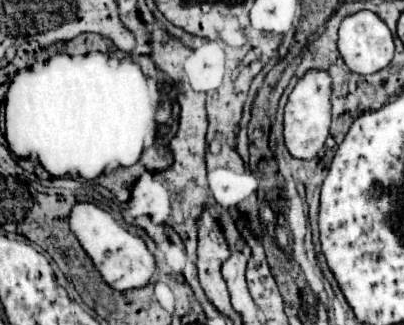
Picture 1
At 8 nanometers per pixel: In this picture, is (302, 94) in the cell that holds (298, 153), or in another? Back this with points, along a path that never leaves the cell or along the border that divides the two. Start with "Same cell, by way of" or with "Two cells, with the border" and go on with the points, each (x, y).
Same cell, by way of (300, 136)

